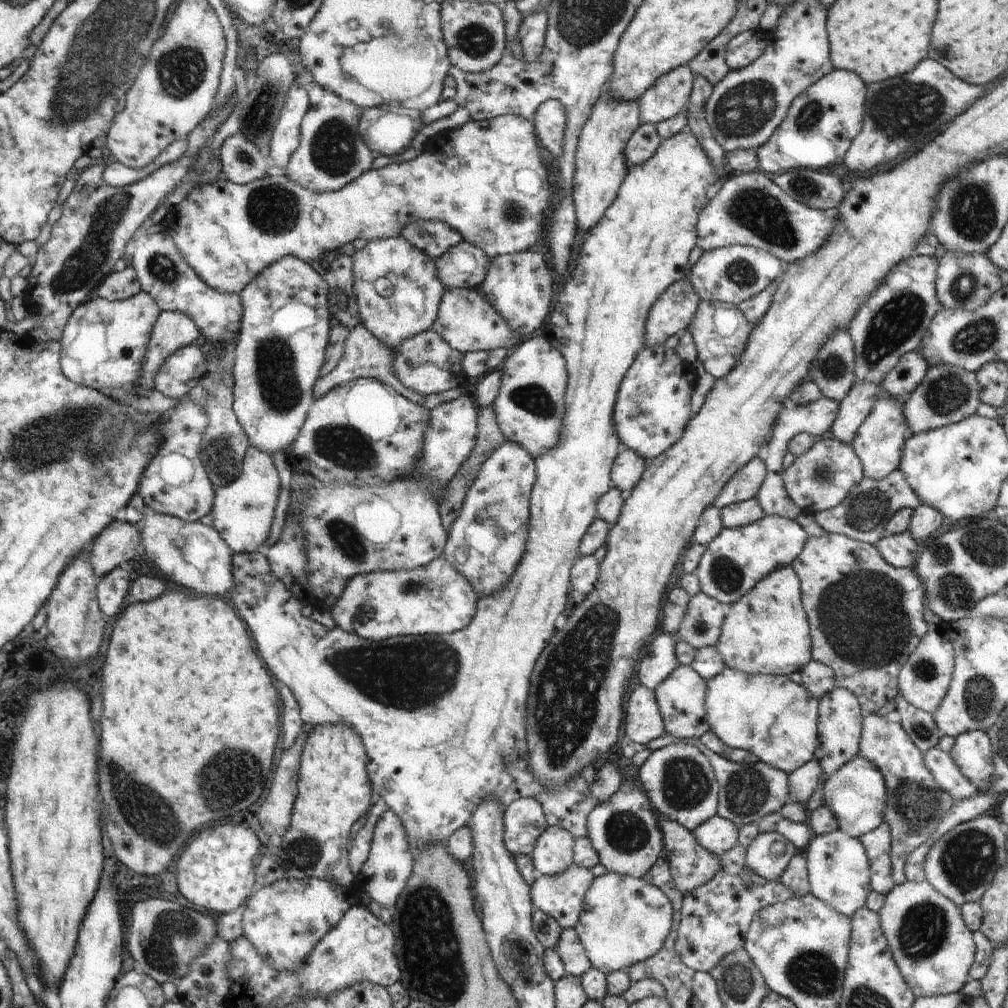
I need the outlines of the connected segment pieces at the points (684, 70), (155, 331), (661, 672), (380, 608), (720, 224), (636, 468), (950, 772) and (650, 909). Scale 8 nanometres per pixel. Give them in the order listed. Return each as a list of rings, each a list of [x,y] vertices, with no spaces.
[[[686,65],[663,74],[640,98],[640,118],[656,124],[687,110],[695,76]]]
[[[162,311],[154,323],[141,366],[141,375],[131,393],[140,396],[141,390],[153,392],[155,374],[164,361],[179,348],[196,344],[200,334],[196,323],[183,312]]]
[[[665,631],[658,634],[648,648],[641,654],[636,669],[635,683],[654,690],[665,678],[670,676],[681,664],[676,658],[676,637]]]
[[[439,557],[426,566],[409,571],[378,571],[353,576],[332,607],[336,626],[347,633],[380,642],[399,636],[445,635],[461,631],[475,615],[478,595],[472,585],[446,559]]]
[[[758,171],[737,175],[728,173],[718,194],[710,199],[709,203],[700,211],[696,228],[697,246],[704,251],[734,245],[748,245],[770,252],[787,265],[811,252],[816,252],[833,231],[832,218],[824,216],[824,211],[807,207],[794,200],[766,174]]]
[[[623,448],[611,466],[612,486],[626,495],[638,484],[647,465],[646,460],[638,453]]]
[[[932,747],[923,754],[924,762],[934,780],[957,801],[975,797],[979,790],[960,772],[952,757],[940,747]]]
[[[608,872],[594,877],[574,930],[592,967],[607,975],[653,957],[669,936],[672,912],[670,899],[658,887],[643,878]]]

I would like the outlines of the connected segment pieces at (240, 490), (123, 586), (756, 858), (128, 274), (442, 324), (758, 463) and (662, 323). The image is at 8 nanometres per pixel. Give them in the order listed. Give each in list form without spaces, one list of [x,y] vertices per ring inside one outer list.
[[[250,445],[238,477],[230,484],[216,489],[211,510],[213,527],[235,553],[256,553],[265,545],[274,520],[280,487],[280,477],[272,455]]]
[[[126,565],[112,569],[97,582],[97,599],[105,616],[116,616],[122,610],[130,590],[129,569]]]
[[[759,832],[747,846],[745,866],[768,881],[776,881],[796,854],[797,848],[783,834]]]
[[[128,266],[123,271],[110,273],[96,288],[98,297],[109,301],[119,301],[136,296],[142,291],[136,271]]]
[[[454,287],[446,289],[440,301],[437,319],[431,328],[439,334],[454,350],[462,354],[484,351],[495,348],[507,348],[509,351],[516,348],[526,336],[516,334],[510,325],[500,316],[487,297],[476,289]]]
[[[761,456],[754,457],[743,469],[733,474],[719,492],[714,505],[719,509],[732,503],[754,499],[765,479],[767,468]]]
[[[690,280],[674,281],[648,313],[644,347],[664,345],[670,336],[688,329],[700,301]]]

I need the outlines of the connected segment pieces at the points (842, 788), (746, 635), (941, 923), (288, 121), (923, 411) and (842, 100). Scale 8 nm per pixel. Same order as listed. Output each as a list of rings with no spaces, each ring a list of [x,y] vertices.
[[[860,756],[846,763],[824,782],[824,800],[834,813],[839,829],[855,839],[876,830],[883,823],[887,790],[885,780],[873,764]]]
[[[788,565],[772,571],[738,602],[732,603],[715,647],[726,667],[753,675],[790,675],[811,659],[809,622],[801,601],[800,581]]]
[[[927,880],[892,886],[877,915],[894,960],[917,997],[960,993],[968,982],[976,947],[961,908],[940,894]]]
[[[297,78],[288,90],[287,99],[270,139],[269,156],[280,168],[287,167],[292,153],[298,148],[302,119],[308,107],[307,90]]]
[[[950,365],[930,367],[924,380],[914,389],[903,403],[903,413],[911,436],[959,423],[976,415],[981,404],[976,373]]]
[[[833,68],[820,80],[806,88],[792,101],[784,120],[778,125],[772,136],[760,148],[753,150],[758,157],[759,168],[764,172],[774,174],[778,170],[792,170],[792,168],[811,168],[822,171],[842,164],[854,137],[858,136],[863,127],[866,87],[865,81],[854,72]]]

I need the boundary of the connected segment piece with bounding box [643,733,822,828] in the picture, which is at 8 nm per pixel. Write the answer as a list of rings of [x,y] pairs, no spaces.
[[[664,733],[664,736],[655,738],[643,748],[648,748],[648,750],[654,752],[656,749],[678,742],[699,747],[702,754],[710,761],[720,787],[717,798],[717,815],[733,822],[738,828],[750,823],[757,823],[762,817],[778,812],[779,808],[790,802],[804,804],[812,796],[817,786],[822,783],[821,768],[815,758],[804,766],[797,768],[794,772],[786,774],[784,771],[762,761],[754,764],[740,764],[726,760],[708,750],[700,739],[694,737],[679,739],[671,734]]]

